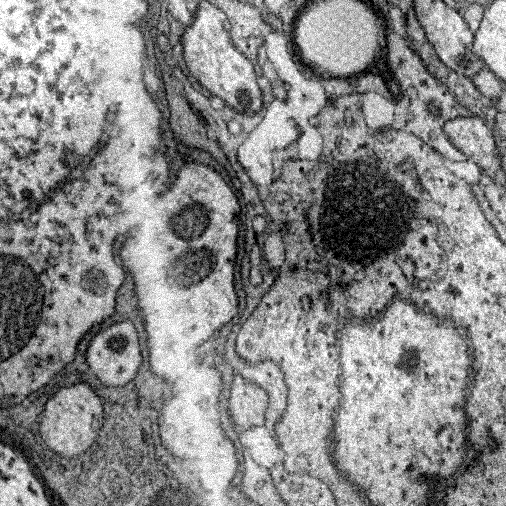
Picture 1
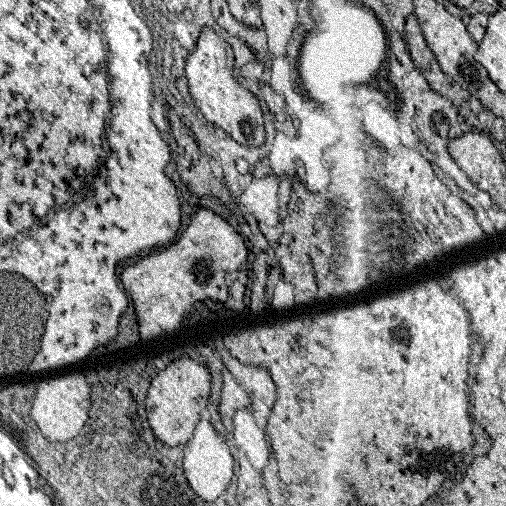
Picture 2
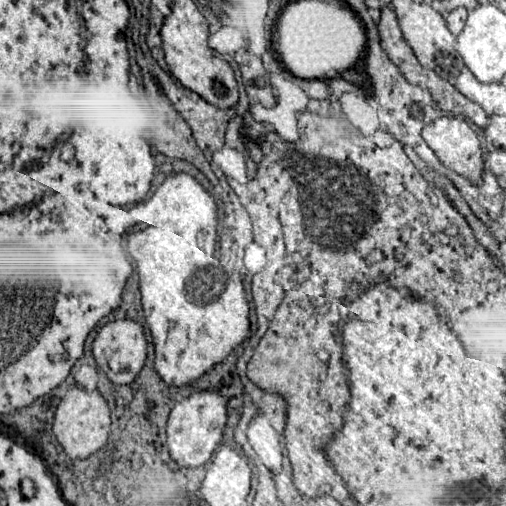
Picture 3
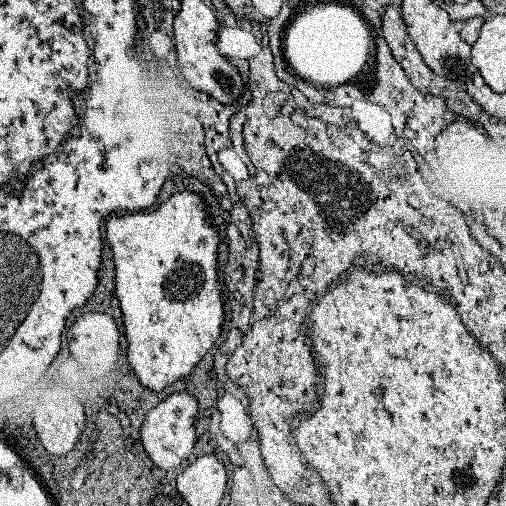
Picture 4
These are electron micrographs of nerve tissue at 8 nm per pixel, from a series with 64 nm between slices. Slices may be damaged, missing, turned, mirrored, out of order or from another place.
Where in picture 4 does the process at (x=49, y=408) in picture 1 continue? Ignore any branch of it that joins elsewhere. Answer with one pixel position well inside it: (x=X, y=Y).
(x=60, y=418)

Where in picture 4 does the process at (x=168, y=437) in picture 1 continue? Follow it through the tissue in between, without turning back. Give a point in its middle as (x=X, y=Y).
(x=169, y=435)

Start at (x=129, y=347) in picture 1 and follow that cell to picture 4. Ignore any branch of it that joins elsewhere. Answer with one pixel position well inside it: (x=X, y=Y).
(x=94, y=340)

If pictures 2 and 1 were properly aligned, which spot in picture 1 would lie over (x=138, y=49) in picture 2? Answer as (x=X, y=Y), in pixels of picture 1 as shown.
(x=130, y=20)

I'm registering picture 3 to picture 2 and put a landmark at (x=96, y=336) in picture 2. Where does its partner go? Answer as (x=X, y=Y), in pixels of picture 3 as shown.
(x=105, y=309)

